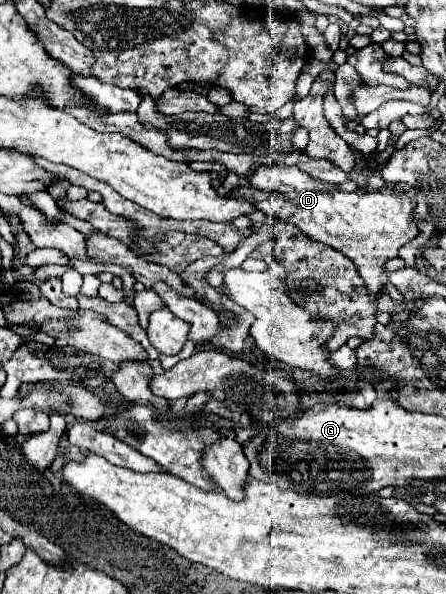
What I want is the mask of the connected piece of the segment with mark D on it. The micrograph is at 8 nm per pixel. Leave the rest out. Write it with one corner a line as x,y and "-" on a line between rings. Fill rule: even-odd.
254,164
246,176
246,186
264,190
272,196
258,204
266,216
290,222
311,240
346,254
372,294
378,294
386,284
382,270
384,260
398,256
398,248
418,234
414,204
406,192
344,192
336,184
314,180
310,174
298,170
298,166
278,164

